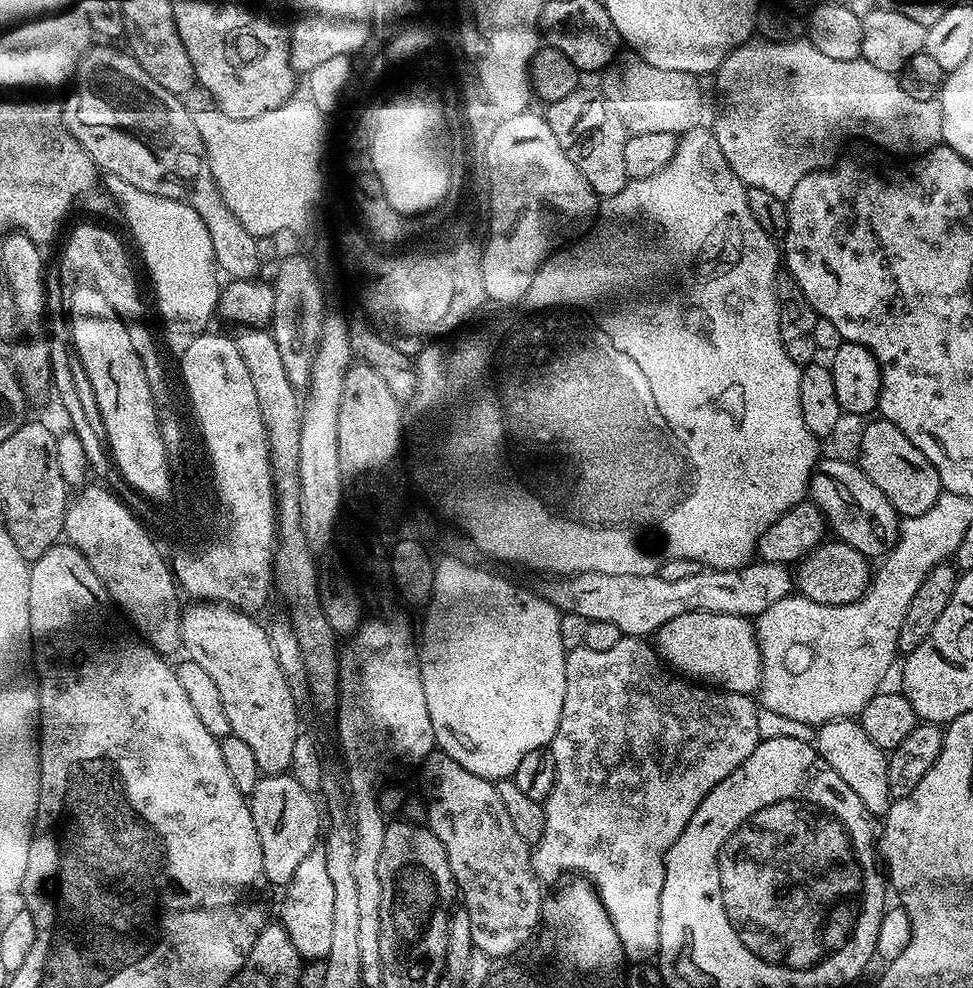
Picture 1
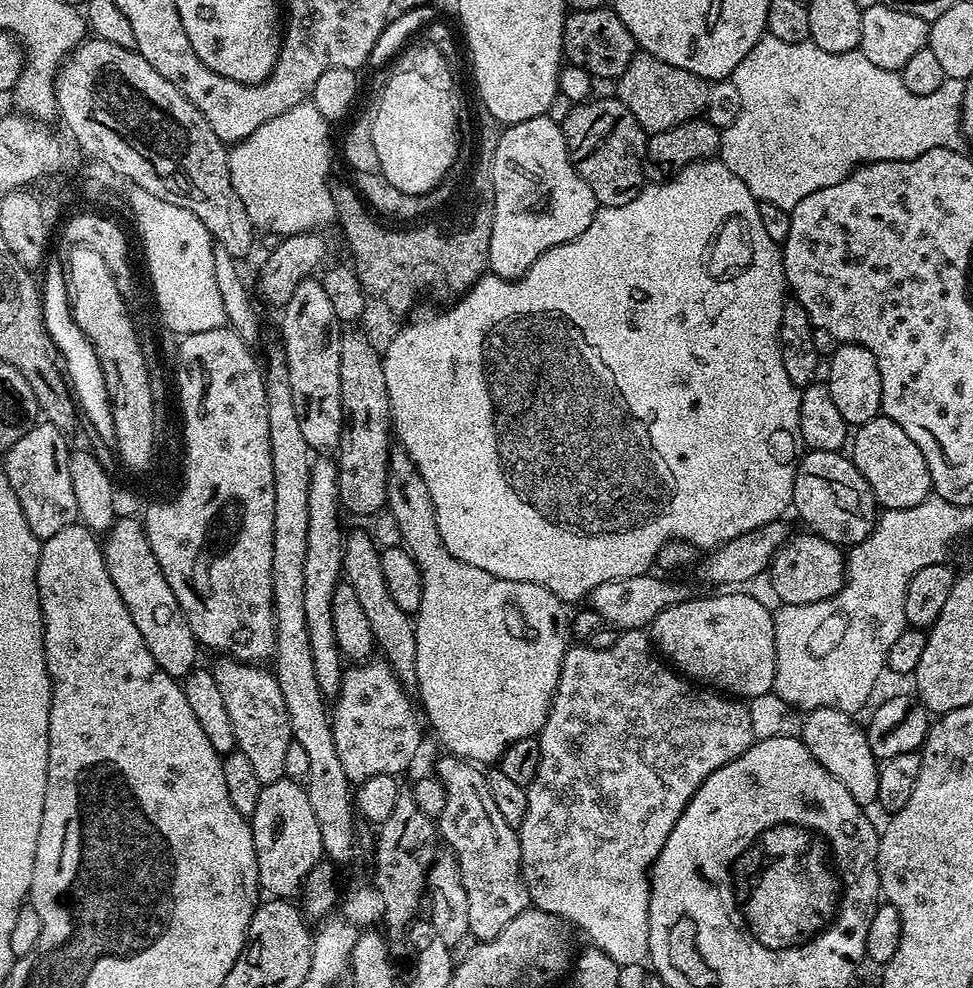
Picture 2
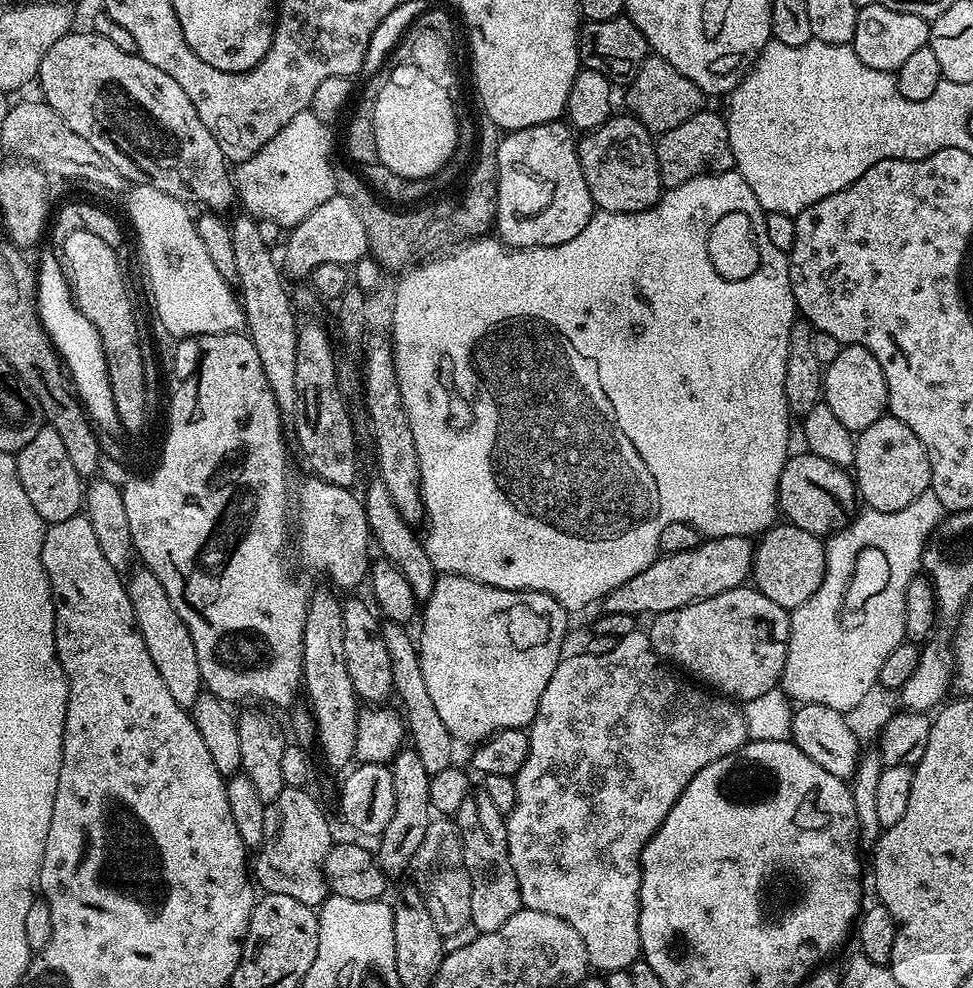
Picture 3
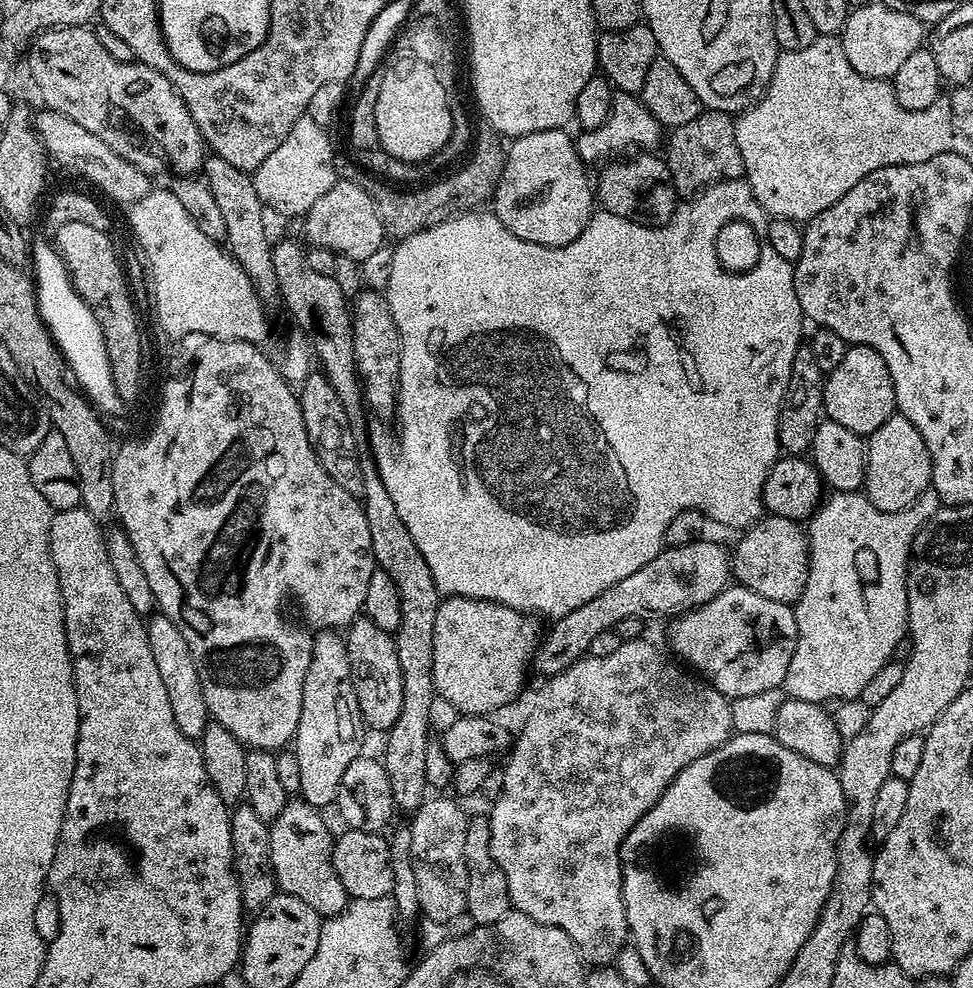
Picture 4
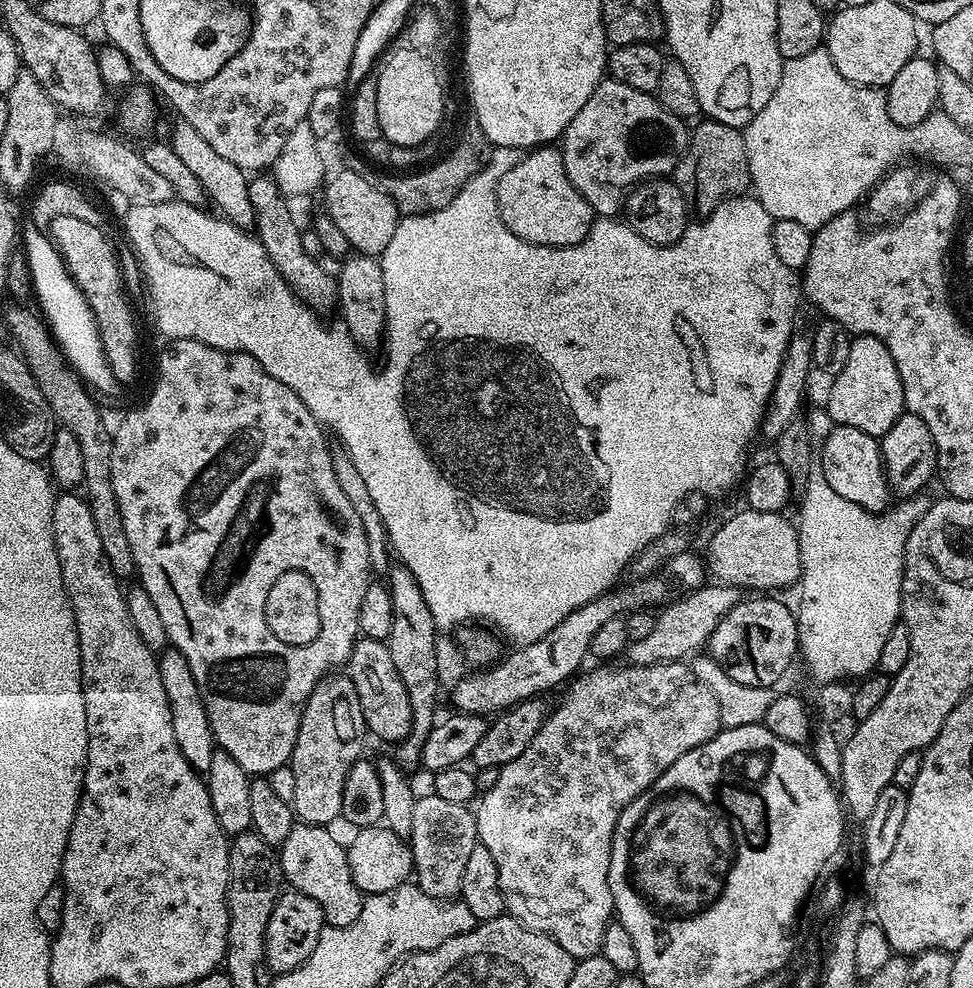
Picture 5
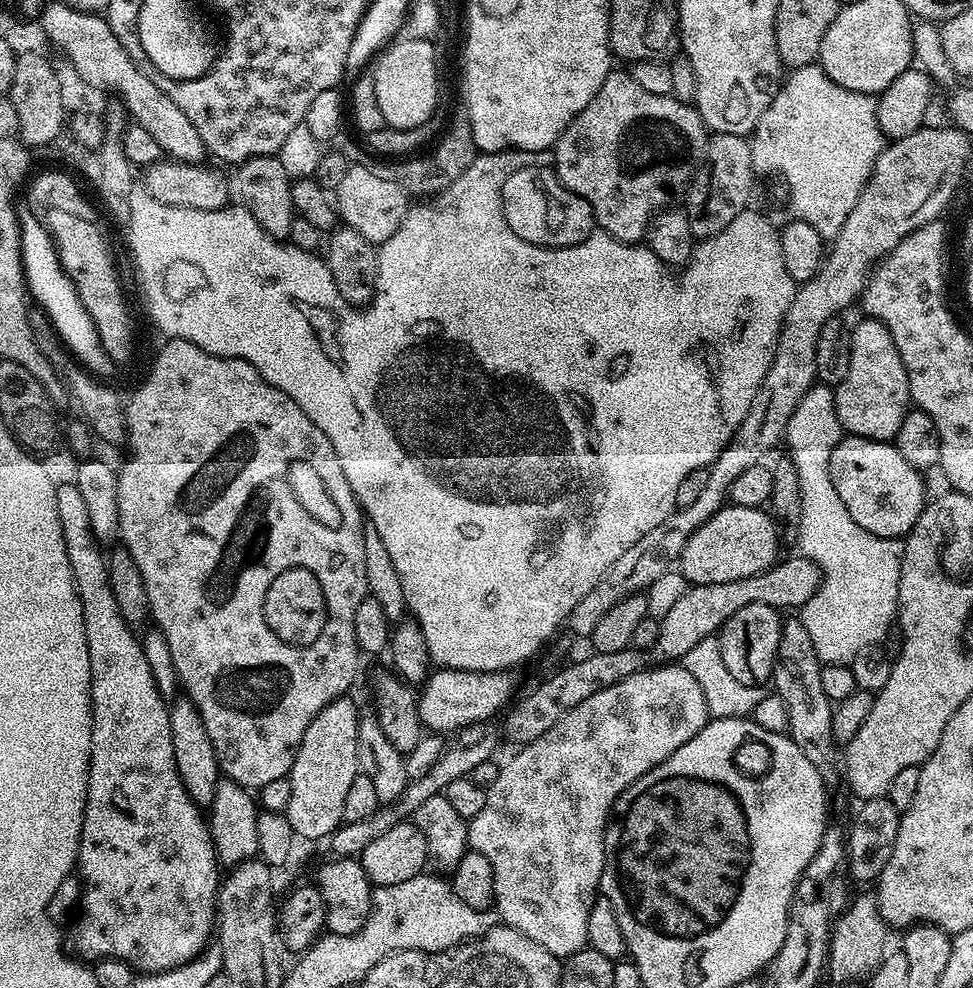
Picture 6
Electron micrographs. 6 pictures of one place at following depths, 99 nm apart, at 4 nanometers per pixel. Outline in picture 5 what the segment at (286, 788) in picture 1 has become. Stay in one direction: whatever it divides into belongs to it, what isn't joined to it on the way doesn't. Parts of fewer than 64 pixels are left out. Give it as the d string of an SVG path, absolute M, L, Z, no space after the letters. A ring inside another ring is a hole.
M293 823L290 834L286 834L286 842L278 849L280 868L291 891L301 892L318 902L327 927L350 926L362 910L364 896L350 874L345 845L339 844L328 832L331 831L319 824Z

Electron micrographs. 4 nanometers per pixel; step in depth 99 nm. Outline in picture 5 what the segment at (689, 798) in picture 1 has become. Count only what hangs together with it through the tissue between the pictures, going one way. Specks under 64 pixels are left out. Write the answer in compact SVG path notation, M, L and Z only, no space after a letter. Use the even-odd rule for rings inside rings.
M677 662L674 664L651 664L650 666L623 666L624 668L608 668L612 666L596 666L593 672L585 671L577 675L575 679L567 685L564 697L560 700L560 705L553 707L549 711L548 717L544 719L544 724L534 734L534 742L514 758L504 768L500 769L498 782L490 789L486 790L479 797L475 805L474 813L477 822L477 838L479 844L486 846L490 850L490 858L494 858L494 866L498 866L498 882L504 895L504 906L507 915L525 924L530 930L546 934L566 950L576 960L585 960L591 956L600 955L602 938L606 934L608 925L613 923L614 909L612 906L612 895L610 894L610 882L608 881L608 871L610 870L610 846L614 838L614 826L634 798L642 794L647 788L652 787L653 782L662 775L682 754L710 742L722 731L720 727L720 715L718 714L718 698L710 694L702 682L698 682L696 675L692 673L691 667L687 663Z

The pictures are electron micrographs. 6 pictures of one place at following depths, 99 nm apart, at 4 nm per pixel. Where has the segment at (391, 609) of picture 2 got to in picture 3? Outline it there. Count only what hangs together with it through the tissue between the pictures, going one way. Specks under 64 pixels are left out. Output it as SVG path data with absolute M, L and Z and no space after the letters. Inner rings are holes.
M388 622L383 625L382 631L392 667L392 691L395 699L400 699L399 707L402 709L407 735L410 737L410 746L415 749L419 760L422 761L422 766L426 766L429 776L433 776L438 774L438 770L453 767L452 735L450 730L446 730L441 716L438 715L438 709L434 707L434 701L430 698L426 681L422 678L420 649L417 641L413 637L412 640L408 637L409 629L405 625Z

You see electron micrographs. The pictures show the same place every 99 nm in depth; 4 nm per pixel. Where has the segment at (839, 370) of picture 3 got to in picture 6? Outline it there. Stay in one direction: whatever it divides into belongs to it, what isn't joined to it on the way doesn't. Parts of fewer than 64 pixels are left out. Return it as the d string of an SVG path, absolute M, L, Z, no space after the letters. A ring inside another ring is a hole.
M871 318L861 321L857 328L851 329L850 370L846 370L846 378L834 388L838 422L849 436L892 442L898 426L902 426L902 418L910 410L906 366L902 366L890 330Z

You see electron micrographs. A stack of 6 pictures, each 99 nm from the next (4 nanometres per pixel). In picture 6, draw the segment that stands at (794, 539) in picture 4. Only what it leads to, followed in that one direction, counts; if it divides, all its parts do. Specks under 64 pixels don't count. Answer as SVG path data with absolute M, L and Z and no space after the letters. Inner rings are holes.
M729 503L720 508L710 522L702 522L702 526L690 534L690 542L686 542L678 561L678 570L689 585L734 582L738 578L767 572L777 563L780 551L782 545L776 533L776 523L764 508Z

